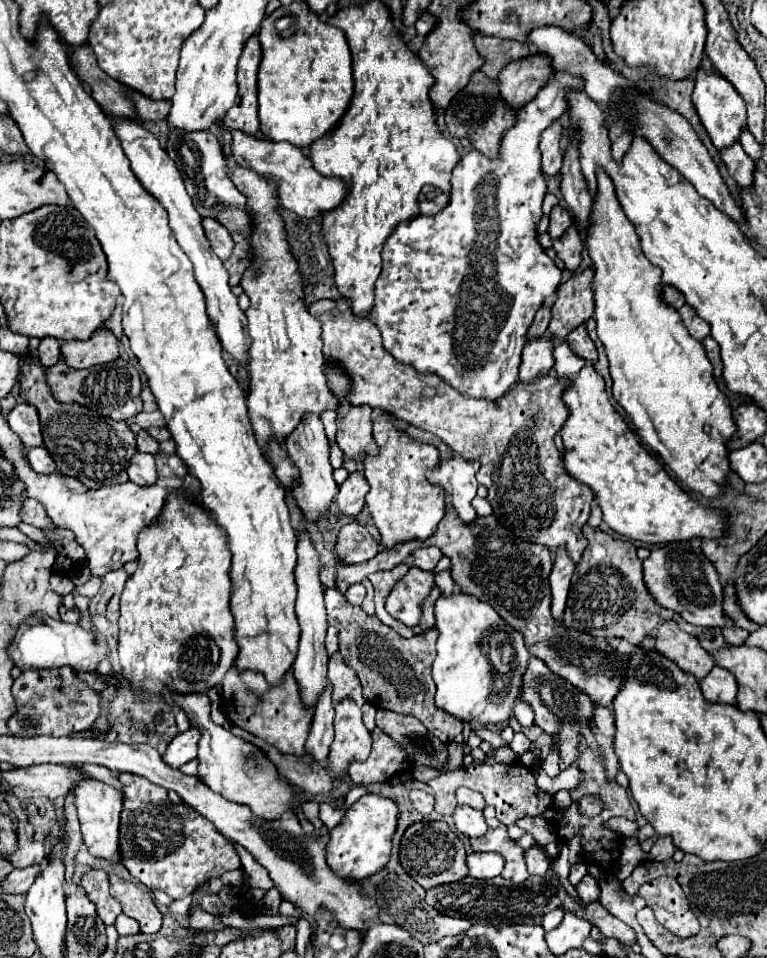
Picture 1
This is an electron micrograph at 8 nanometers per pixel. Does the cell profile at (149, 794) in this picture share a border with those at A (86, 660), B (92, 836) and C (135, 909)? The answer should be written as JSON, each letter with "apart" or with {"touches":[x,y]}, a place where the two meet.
{"A":"apart","B":{"touches":[120,828]},"C":{"touches":[143,886]}}

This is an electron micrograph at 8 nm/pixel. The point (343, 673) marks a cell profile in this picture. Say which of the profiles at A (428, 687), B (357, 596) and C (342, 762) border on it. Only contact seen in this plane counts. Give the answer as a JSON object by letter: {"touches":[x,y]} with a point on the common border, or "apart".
{"A":{"touches":[355,674]},"B":"apart","C":{"touches":[351,700]}}

